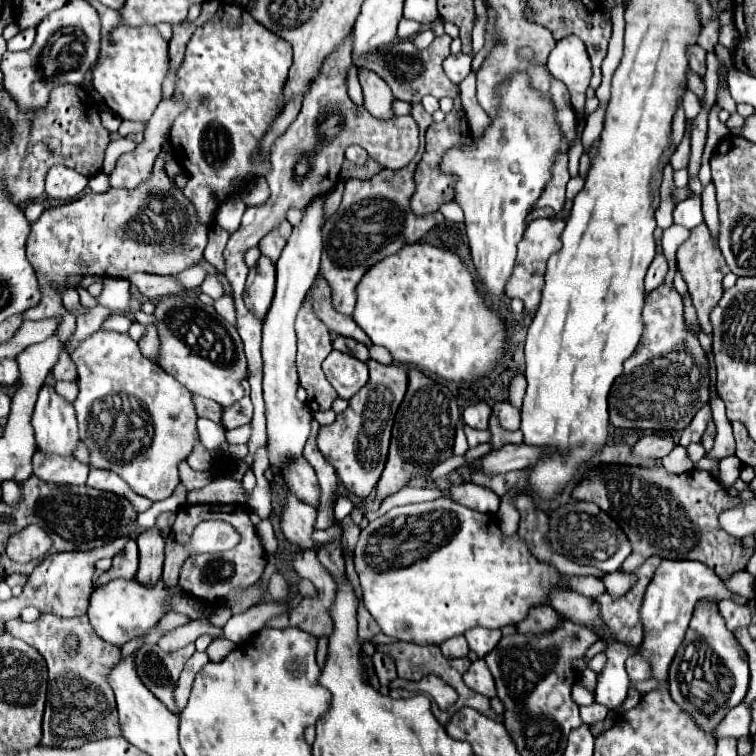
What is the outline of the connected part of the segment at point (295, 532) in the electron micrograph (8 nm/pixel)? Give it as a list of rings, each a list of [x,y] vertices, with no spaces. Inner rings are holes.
[[[289,493],[281,507],[281,531],[287,537],[287,541],[295,543],[301,549],[311,547],[317,549],[319,545],[313,543],[311,539],[313,523],[315,523],[315,507]]]

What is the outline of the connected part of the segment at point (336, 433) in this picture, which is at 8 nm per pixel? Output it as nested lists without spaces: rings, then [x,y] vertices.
[[[369,359],[367,365],[367,385],[349,401],[349,407],[337,415],[335,423],[325,425],[319,431],[319,449],[333,463],[337,477],[341,479],[345,489],[349,489],[357,497],[367,497],[385,469],[391,427],[407,389],[407,367],[381,365],[373,359]]]

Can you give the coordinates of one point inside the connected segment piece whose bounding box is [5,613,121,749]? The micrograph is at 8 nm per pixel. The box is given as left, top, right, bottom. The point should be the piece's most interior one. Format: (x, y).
(81, 706)

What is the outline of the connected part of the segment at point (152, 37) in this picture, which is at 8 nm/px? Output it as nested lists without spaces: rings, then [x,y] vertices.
[[[115,27],[101,39],[101,55],[93,69],[93,87],[121,119],[147,123],[161,101],[161,83],[167,67],[167,41],[155,27]]]

